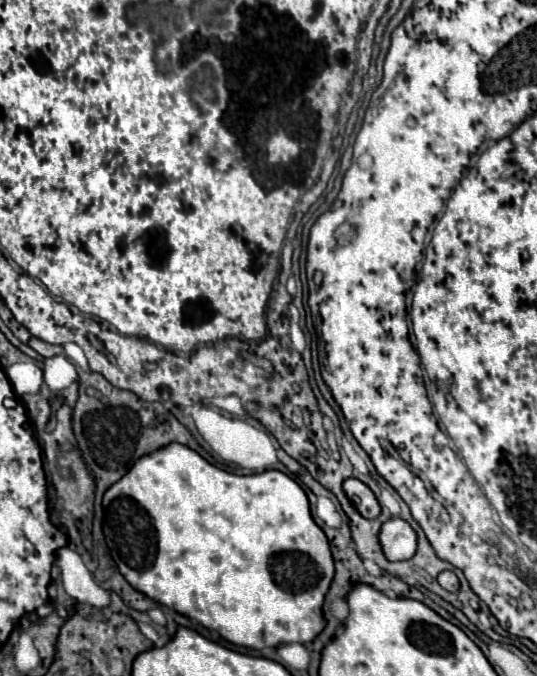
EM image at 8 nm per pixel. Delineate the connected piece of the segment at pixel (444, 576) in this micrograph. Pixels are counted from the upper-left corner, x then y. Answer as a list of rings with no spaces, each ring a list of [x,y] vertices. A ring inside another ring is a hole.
[[[442,571],[442,573],[438,575],[438,583],[440,583],[446,591],[458,591],[458,589],[460,589],[458,577],[456,577],[452,571]]]

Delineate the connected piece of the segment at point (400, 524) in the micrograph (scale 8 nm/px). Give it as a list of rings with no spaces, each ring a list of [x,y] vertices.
[[[390,519],[380,529],[380,543],[386,559],[406,561],[414,557],[418,537],[416,531],[404,519]]]

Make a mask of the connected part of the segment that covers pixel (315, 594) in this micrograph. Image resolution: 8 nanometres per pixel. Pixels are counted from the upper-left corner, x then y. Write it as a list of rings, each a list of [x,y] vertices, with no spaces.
[[[174,443],[174,445],[166,445],[166,449],[158,449],[156,453],[146,455],[140,461],[136,461],[134,467],[104,493],[102,505],[104,505],[104,517],[106,517],[104,535],[106,535],[106,543],[108,543],[112,559],[116,561],[124,579],[134,589],[138,589],[146,597],[154,599],[156,603],[166,605],[168,609],[174,609],[174,611],[198,621],[206,629],[218,631],[226,641],[230,641],[234,645],[244,645],[250,649],[266,649],[266,647],[276,649],[278,645],[284,645],[284,643],[302,643],[304,645],[304,643],[310,643],[326,627],[322,605],[324,605],[324,597],[334,579],[334,561],[332,561],[330,545],[328,545],[324,531],[312,519],[310,503],[308,503],[304,489],[296,481],[292,481],[288,475],[284,475],[282,471],[234,475],[234,473],[222,471],[222,469],[210,465],[196,451]]]

